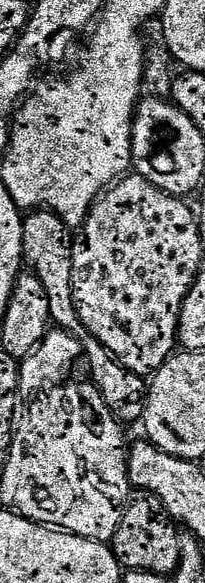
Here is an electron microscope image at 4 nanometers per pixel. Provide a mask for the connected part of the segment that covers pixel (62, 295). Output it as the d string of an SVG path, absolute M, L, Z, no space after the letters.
M40 208L26 213L23 218L23 262L47 291L47 304L51 304L51 319L60 329L68 330L74 338L89 338L89 329L81 322L75 304L73 287L74 235L65 221L51 210Z

